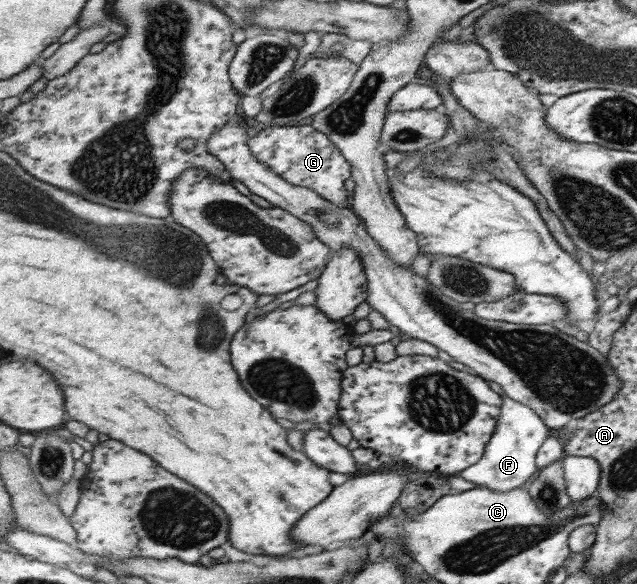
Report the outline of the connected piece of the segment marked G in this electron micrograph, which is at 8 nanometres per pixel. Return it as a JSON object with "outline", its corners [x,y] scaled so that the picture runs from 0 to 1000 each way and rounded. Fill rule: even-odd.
{"outline":[[[490,214],[438,216],[410,224],[392,236],[391,248],[407,276],[432,291],[432,296],[447,308],[454,308],[457,315],[493,324],[513,342],[524,344],[529,351],[546,353],[548,325],[542,318],[542,308],[553,303],[553,284],[513,229]]]}

